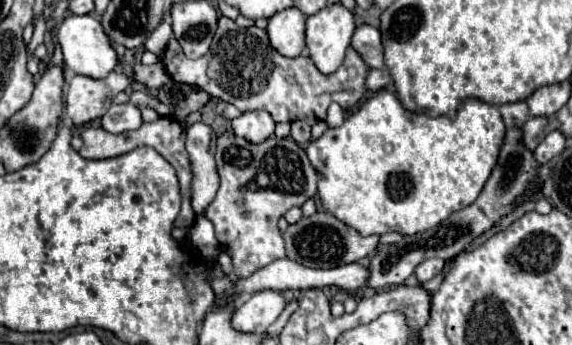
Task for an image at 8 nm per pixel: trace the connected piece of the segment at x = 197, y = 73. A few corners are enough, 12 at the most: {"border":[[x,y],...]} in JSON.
{"border":[[218,18],[212,48],[162,64],[242,112],[274,122],[326,118],[366,94],[370,70],[348,48],[334,74],[286,58],[266,30]]}

